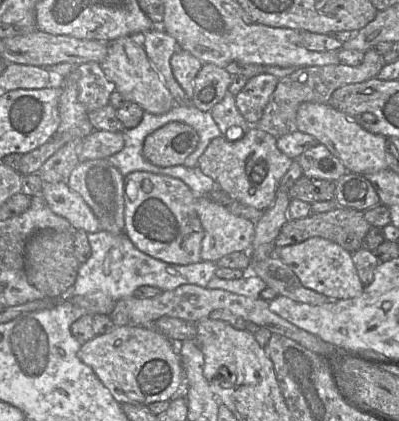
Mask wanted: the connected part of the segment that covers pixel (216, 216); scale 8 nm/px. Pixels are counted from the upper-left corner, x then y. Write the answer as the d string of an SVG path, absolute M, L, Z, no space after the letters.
M196 196L195 209L204 231L201 261L217 262L227 254L249 251L255 222L232 214L205 196Z

